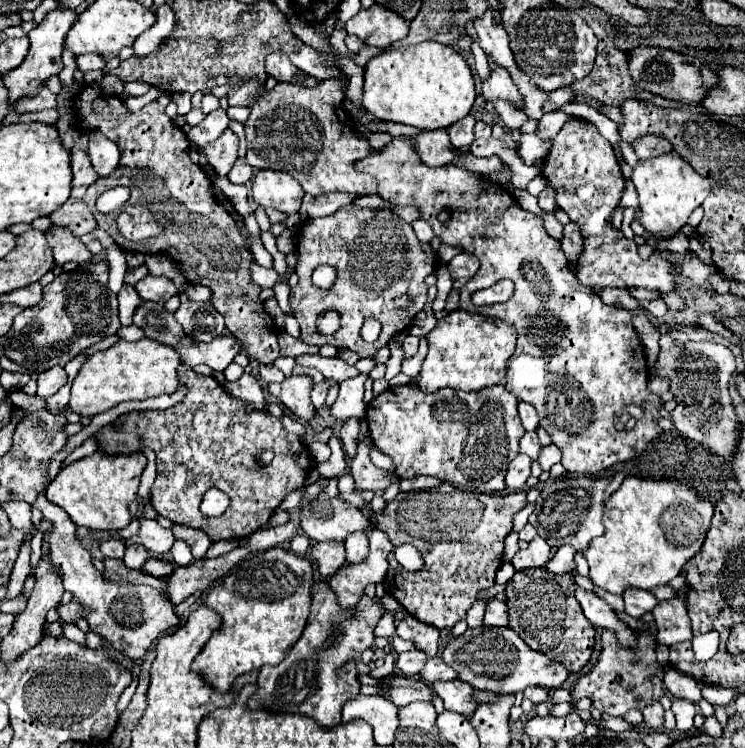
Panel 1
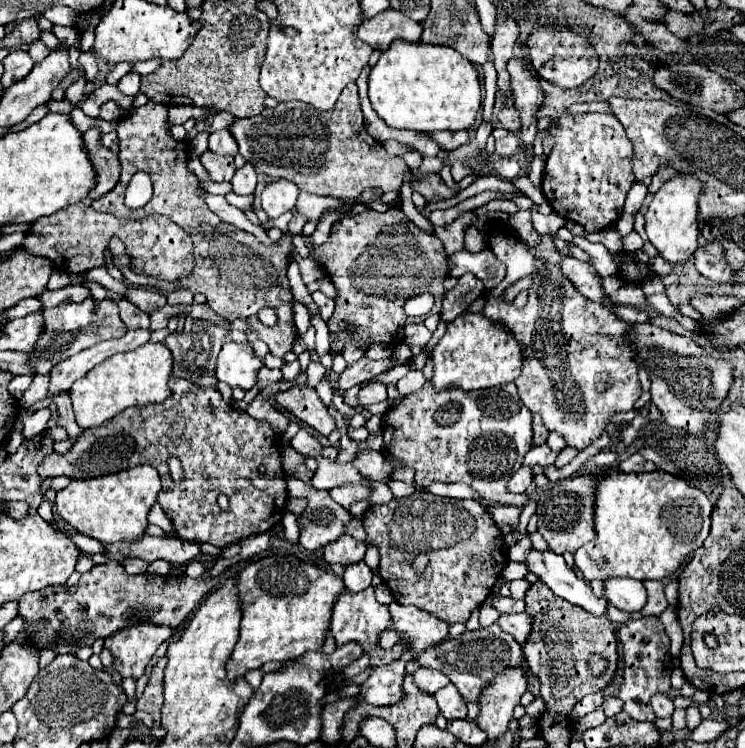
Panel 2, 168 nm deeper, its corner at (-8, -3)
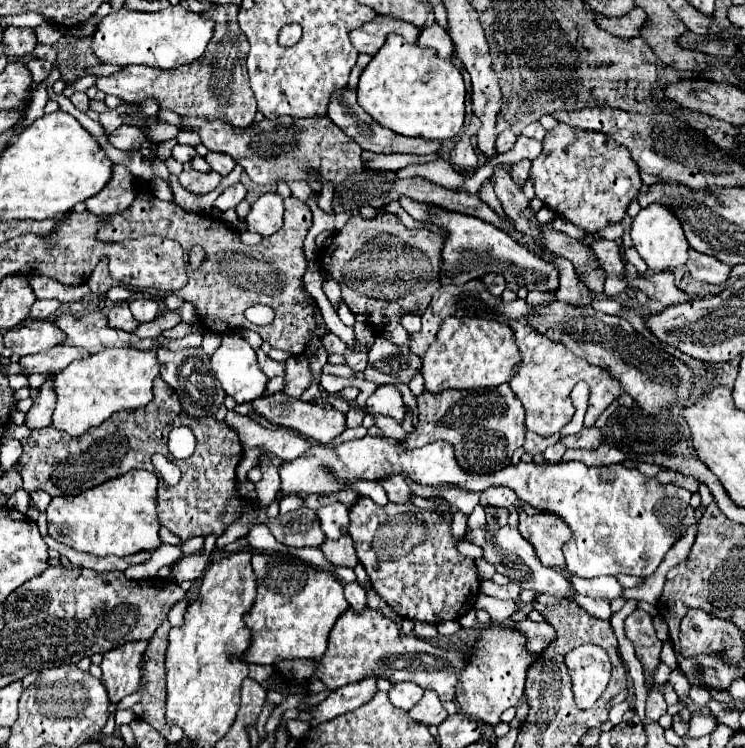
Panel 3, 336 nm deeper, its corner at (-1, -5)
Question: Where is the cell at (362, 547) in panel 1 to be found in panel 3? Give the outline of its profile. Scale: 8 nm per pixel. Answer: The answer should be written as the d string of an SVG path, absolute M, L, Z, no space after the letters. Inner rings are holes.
M353 582L353 584L345 584L345 598L351 606L351 610L355 614L361 614L365 608L367 608L367 596L365 596L365 590L361 588L361 584Z

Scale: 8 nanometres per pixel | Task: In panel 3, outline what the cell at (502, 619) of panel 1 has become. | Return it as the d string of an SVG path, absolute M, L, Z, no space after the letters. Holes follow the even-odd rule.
M529 618L517 622L517 630L521 630L529 642L529 650L541 654L555 640L555 628L547 622L531 622Z

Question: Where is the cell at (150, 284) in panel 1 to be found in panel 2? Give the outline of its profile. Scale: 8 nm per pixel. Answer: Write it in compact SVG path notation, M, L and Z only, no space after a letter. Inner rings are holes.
M134 288L126 294L126 298L144 312L154 312L154 310L166 306L166 296L156 290L150 290L150 288Z

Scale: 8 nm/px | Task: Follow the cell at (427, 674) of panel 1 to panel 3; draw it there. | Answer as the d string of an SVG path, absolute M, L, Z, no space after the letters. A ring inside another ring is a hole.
M399 682L399 684L393 684L393 688L387 694L389 694L389 702L395 708L409 710L421 700L423 690L419 686L413 686L411 682Z

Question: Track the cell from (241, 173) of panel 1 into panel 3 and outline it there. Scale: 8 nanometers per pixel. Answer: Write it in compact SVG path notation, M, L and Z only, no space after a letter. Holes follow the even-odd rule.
M239 182L239 184L223 190L223 194L215 200L215 208L221 210L221 212L231 210L231 208L235 208L235 206L245 198L245 194L247 194L247 190L245 190L245 186Z

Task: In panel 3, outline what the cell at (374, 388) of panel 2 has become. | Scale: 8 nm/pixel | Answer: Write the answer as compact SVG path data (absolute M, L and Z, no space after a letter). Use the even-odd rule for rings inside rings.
M387 384L387 386L379 386L375 390L375 394L371 394L367 398L367 412L369 414L391 416L401 424L405 414L407 414L407 406L403 402L403 396L401 396L399 388L393 386L393 384Z

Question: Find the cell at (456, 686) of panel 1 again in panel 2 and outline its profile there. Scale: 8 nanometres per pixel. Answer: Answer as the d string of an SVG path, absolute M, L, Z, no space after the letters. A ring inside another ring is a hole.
M448 684L444 688L440 688L434 694L440 712L448 718L448 720L456 720L456 718L466 718L468 716L468 708L466 708L466 700L460 696L458 688Z

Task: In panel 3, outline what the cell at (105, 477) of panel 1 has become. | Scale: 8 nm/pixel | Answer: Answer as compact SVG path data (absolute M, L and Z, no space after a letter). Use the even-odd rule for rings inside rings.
M131 470L123 476L103 482L73 498L53 498L47 506L49 536L57 542L95 556L133 556L153 552L161 546L157 518L157 476L145 470Z

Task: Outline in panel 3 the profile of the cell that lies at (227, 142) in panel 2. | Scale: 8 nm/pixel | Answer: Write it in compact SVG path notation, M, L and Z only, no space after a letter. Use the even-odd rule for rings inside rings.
M209 152L205 160L207 160L207 162L211 164L211 168L213 168L217 174L221 174L221 176L227 176L227 174L235 168L235 162L233 162L227 154L213 154L213 152Z

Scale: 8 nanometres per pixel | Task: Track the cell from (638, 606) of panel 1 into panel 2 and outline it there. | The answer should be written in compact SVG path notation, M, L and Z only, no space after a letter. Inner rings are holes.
M628 578L606 580L604 588L606 588L604 598L620 610L640 612L646 606L646 600L648 600L646 588L638 580L628 580Z

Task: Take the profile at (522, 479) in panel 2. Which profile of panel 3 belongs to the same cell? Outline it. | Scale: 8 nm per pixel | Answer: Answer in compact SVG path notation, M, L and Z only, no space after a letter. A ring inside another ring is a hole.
M499 486L499 488L489 488L489 490L481 492L481 500L479 500L479 504L481 504L483 508L487 508L487 506L511 508L511 506L515 506L515 502L517 502L517 496L515 496L509 488L503 488L503 486Z

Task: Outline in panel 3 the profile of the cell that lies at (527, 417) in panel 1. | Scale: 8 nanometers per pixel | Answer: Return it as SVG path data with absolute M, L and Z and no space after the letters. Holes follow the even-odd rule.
M527 432L523 448L525 448L525 452L529 452L531 456L535 456L535 454L541 454L541 452L545 452L545 448L547 448L547 446L551 446L551 444L555 444L557 440L559 440L559 434L555 434L555 436L545 436L545 438L541 438L539 434Z

